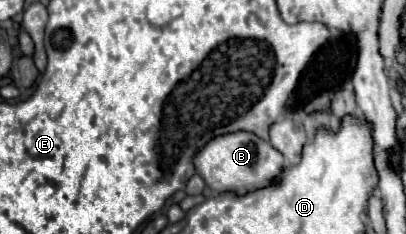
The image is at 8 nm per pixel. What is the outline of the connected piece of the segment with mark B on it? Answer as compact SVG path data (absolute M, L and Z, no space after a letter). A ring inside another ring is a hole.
M238 132L238 134L224 134L222 138L212 138L198 154L194 154L194 166L196 172L204 178L208 188L214 192L250 192L262 186L268 186L274 182L280 174L280 170L286 166L284 156L266 140L258 138L250 132Z

